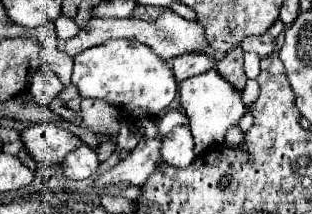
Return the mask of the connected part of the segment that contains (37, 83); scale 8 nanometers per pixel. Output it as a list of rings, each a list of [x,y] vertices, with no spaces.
[[[44,65],[44,67],[41,67],[32,75],[28,90],[31,95],[34,95],[34,99],[40,105],[48,107],[56,99],[56,95],[62,91],[62,87],[64,85],[58,79],[58,75]]]

